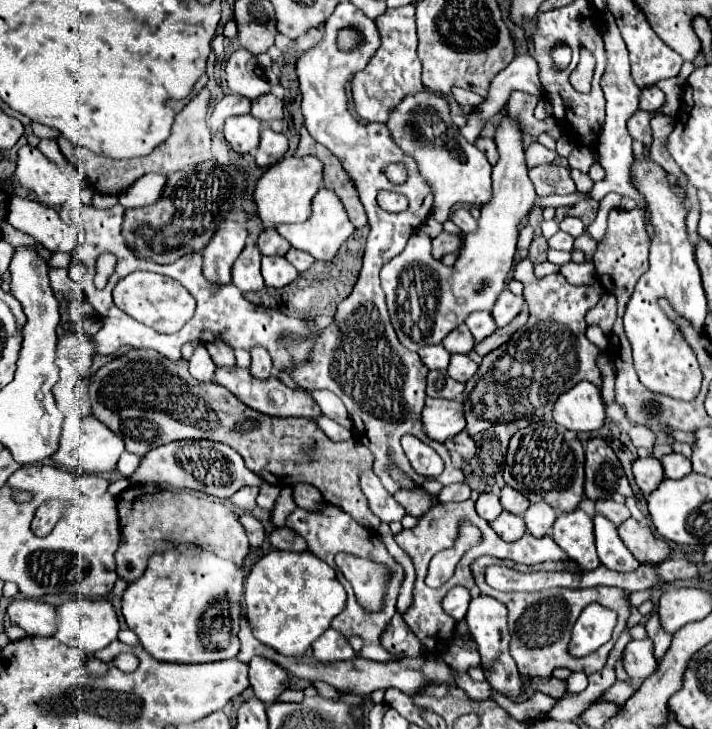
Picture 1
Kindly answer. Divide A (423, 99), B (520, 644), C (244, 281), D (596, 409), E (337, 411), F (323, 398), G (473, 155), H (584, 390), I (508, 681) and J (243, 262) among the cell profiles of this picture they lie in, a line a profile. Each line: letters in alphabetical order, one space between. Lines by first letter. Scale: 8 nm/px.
A G
B
C J
D H
E F
I

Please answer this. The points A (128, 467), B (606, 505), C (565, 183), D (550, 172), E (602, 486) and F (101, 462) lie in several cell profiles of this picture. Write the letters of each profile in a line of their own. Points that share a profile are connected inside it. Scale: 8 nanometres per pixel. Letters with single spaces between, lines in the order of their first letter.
A
B
C D
E
F

